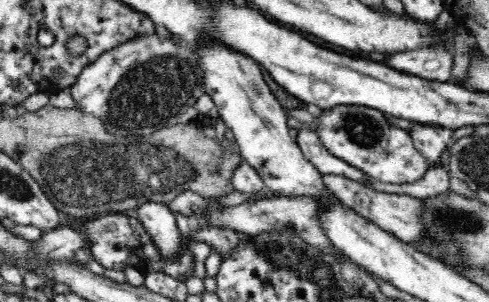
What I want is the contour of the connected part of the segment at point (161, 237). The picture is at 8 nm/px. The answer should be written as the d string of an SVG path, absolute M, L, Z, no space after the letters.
M146 200L137 206L133 212L145 229L154 237L163 254L178 252L178 236L180 231L176 226L176 217L168 203Z

